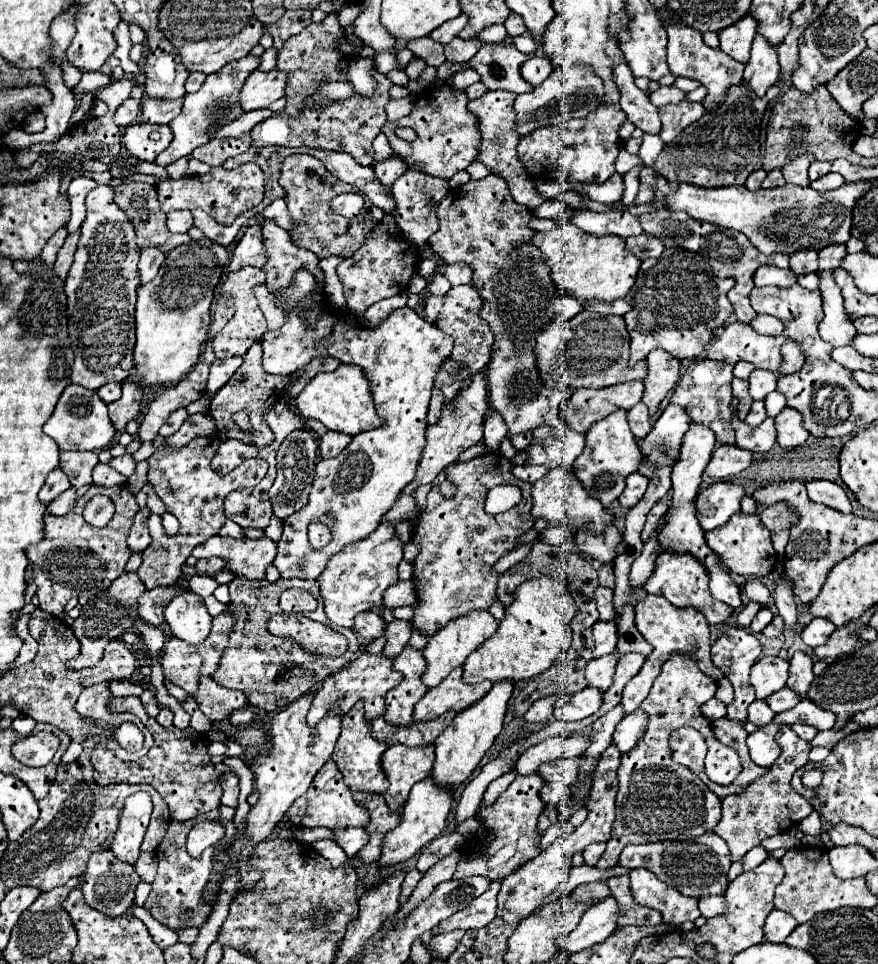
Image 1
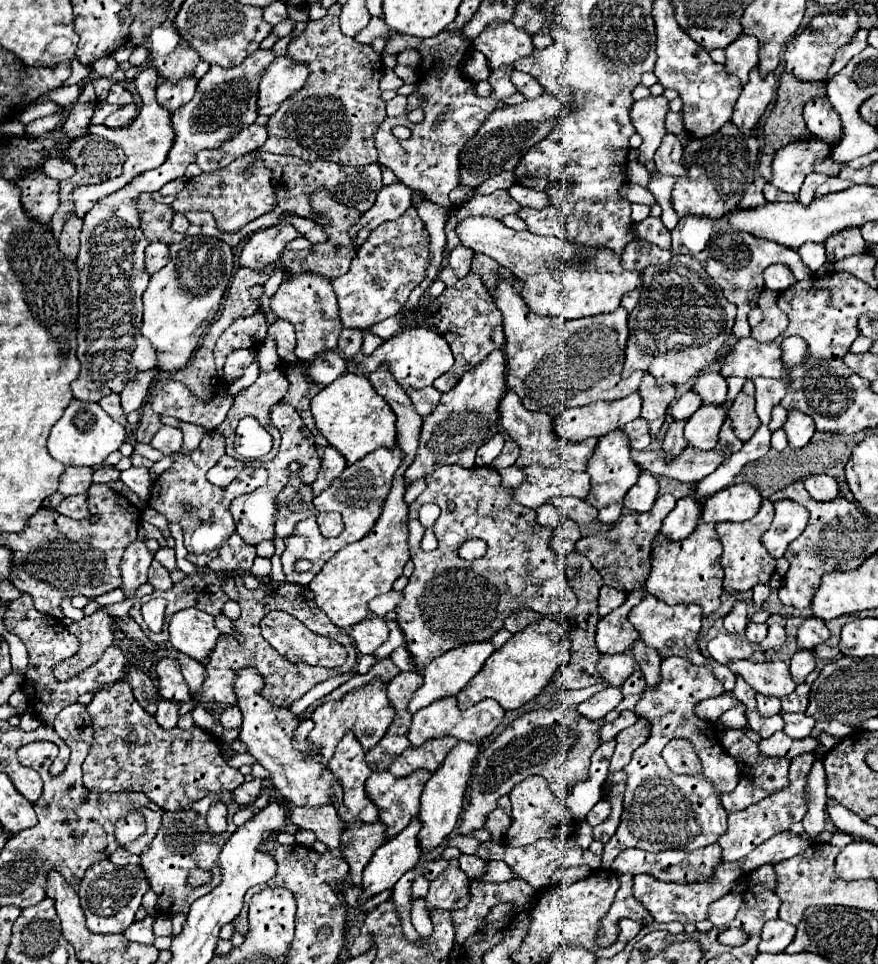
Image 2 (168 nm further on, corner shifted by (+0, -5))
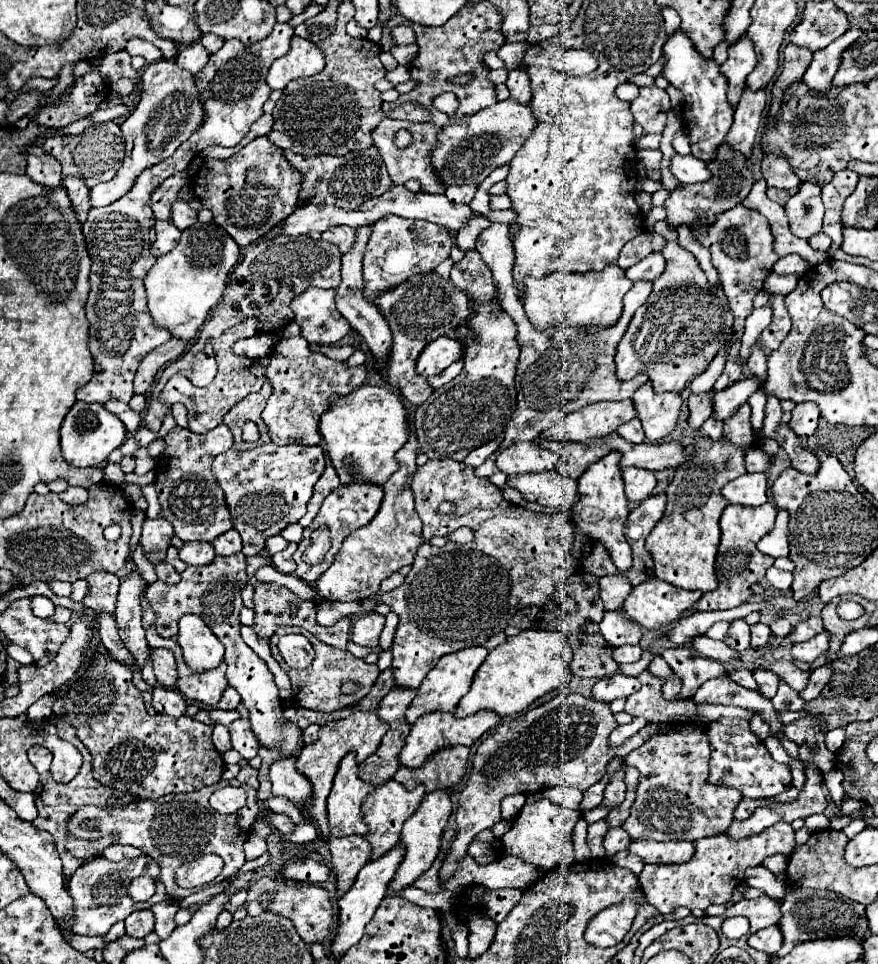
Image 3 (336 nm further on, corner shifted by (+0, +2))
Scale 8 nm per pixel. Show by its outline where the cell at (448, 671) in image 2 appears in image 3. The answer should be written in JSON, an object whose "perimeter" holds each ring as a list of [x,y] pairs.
{"perimeter":[[[482,646],[464,648],[460,652],[452,652],[448,656],[442,656],[438,660],[438,664],[422,680],[416,698],[412,700],[412,704],[406,710],[406,722],[412,726],[422,714],[428,714],[428,712],[452,712],[458,706],[460,698],[464,694],[468,694],[472,678],[476,674],[476,670],[480,668],[480,664],[486,660],[486,656],[488,656],[488,650],[482,648]]]}

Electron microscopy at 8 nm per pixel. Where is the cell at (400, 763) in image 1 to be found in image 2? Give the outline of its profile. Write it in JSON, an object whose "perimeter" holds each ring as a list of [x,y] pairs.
{"perimeter":[[[416,769],[416,773],[410,773],[408,777],[392,777],[390,771],[374,771],[368,781],[366,781],[366,793],[368,797],[378,805],[380,809],[380,821],[386,825],[386,837],[392,839],[394,835],[398,835],[408,823],[412,817],[418,815],[418,807],[420,807],[420,795],[422,795],[422,789],[426,785],[426,781],[430,779],[432,773],[424,773],[424,769]]]}

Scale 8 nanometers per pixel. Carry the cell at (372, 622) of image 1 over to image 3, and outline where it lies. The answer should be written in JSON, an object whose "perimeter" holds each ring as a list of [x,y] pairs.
{"perimeter":[[[370,612],[370,614],[356,620],[350,638],[360,646],[374,648],[374,646],[378,646],[378,638],[380,638],[382,628],[384,628],[384,616]]]}

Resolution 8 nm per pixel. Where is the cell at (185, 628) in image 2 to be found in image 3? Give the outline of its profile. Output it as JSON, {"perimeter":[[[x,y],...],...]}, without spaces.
{"perimeter":[[[186,614],[180,620],[180,632],[176,642],[182,648],[182,656],[194,674],[214,670],[224,660],[222,642],[208,630],[208,626],[196,614]]]}

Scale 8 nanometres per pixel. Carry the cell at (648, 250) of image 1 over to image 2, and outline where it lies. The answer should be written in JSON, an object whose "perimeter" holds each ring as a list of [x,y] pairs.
{"perimeter":[[[634,239],[622,251],[622,265],[624,269],[630,269],[630,271],[644,271],[650,265],[670,261],[670,257],[672,257],[670,251],[660,249],[658,245],[652,245],[648,241]]]}

